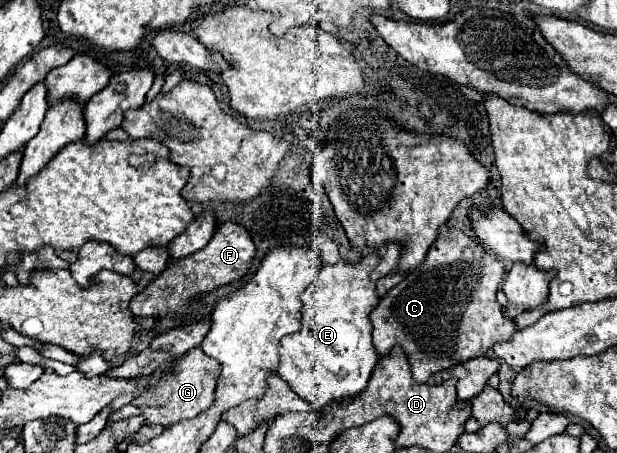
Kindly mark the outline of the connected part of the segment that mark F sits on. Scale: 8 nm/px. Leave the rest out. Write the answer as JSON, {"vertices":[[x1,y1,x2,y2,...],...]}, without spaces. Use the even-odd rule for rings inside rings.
{"vertices":[[224,222,214,230,212,240,202,250,180,260,170,260,166,270,160,272,160,276,156,276,142,292,138,292,130,300,128,308,136,316,154,316,154,318,188,312,194,296,206,294,224,284,240,280,248,272,254,254,256,246,248,236,246,228,236,222]]}

